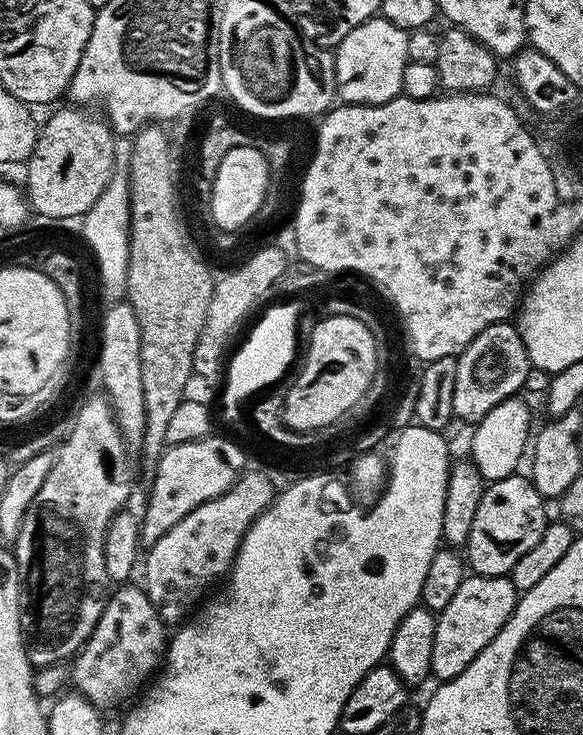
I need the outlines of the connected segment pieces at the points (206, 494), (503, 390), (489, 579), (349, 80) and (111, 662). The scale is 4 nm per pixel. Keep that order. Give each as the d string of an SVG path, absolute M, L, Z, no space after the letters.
M210 434L198 440L169 445L165 449L159 460L154 482L148 488L147 508L140 518L139 543L143 547L151 547L190 510L196 509L205 501L221 496L233 487L239 471L247 463L247 453L237 441L228 438Z
M510 322L487 327L457 357L454 382L453 415L470 424L477 424L502 401L515 397L524 388L531 368L519 329Z
M475 574L465 575L462 586L458 586L458 591L454 593L454 599L446 605L446 610L442 610L436 617L436 629L434 630L434 646L432 647L432 670L431 675L437 676L437 681L453 680L494 642L498 630L506 626L506 622L512 617L512 611L516 608L518 591L511 578L508 576L478 576Z
M373 18L357 24L350 34L339 37L336 48L336 90L344 104L385 104L403 93L402 78L408 56L409 33L394 22Z
M130 586L117 587L117 592L114 593L115 591L113 591L105 599L104 609L90 634L90 638L70 664L71 687L79 695L85 696L99 710L112 708L119 700L124 700L127 696L134 695L140 687L143 689L149 683L148 675L152 671L155 673L161 667L166 656L166 649L170 639L169 629L164 621L160 619L160 615L156 613L156 608L150 602L147 591L140 586L137 586L137 588L128 587Z

